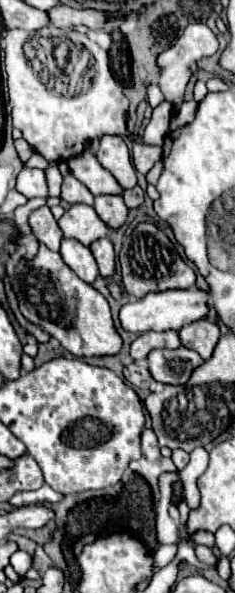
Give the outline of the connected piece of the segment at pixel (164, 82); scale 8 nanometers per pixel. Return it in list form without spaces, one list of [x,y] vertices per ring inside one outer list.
[[[189,24],[183,32],[183,36],[167,48],[163,54],[159,54],[157,64],[161,68],[159,76],[159,88],[165,94],[165,100],[181,106],[185,102],[183,92],[191,78],[191,64],[205,56],[213,56],[219,48],[217,36],[211,32],[207,24]]]

